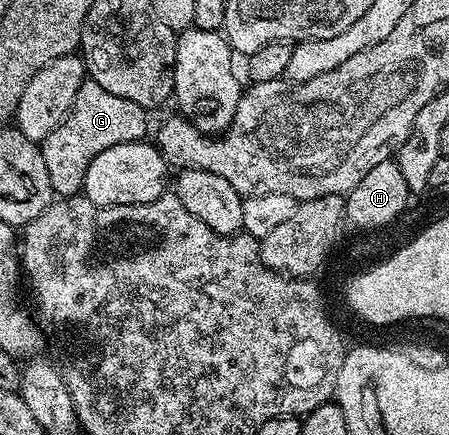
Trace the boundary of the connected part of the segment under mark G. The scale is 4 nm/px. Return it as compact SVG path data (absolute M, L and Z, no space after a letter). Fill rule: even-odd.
M86 78L79 93L75 93L73 110L69 112L69 116L40 144L43 161L47 161L47 177L51 177L54 196L78 194L85 186L87 165L91 165L91 161L95 161L95 157L99 157L103 149L111 149L111 145L120 143L144 140L145 116L147 111L135 101L107 93L95 80Z

